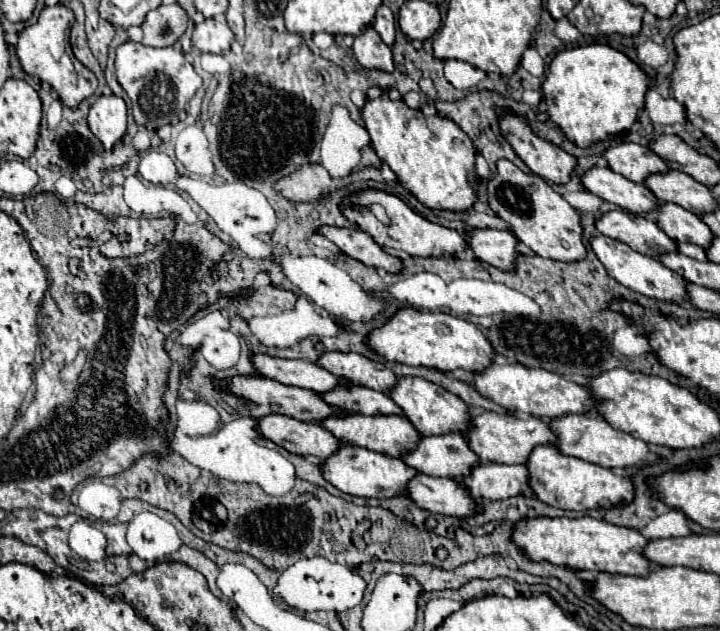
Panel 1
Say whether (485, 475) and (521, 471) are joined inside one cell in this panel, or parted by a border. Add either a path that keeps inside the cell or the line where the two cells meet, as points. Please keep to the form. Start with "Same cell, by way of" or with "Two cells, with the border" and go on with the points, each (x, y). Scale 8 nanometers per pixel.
Same cell, by way of (503, 471)

